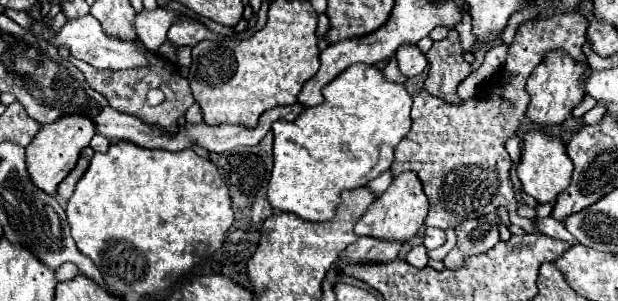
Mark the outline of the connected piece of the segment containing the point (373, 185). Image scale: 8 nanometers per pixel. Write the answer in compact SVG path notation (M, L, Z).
M384 172L384 174L380 174L376 180L372 180L370 184L368 184L368 188L374 192L374 194L382 194L388 186L390 186L390 182L392 182L392 174L390 172Z

